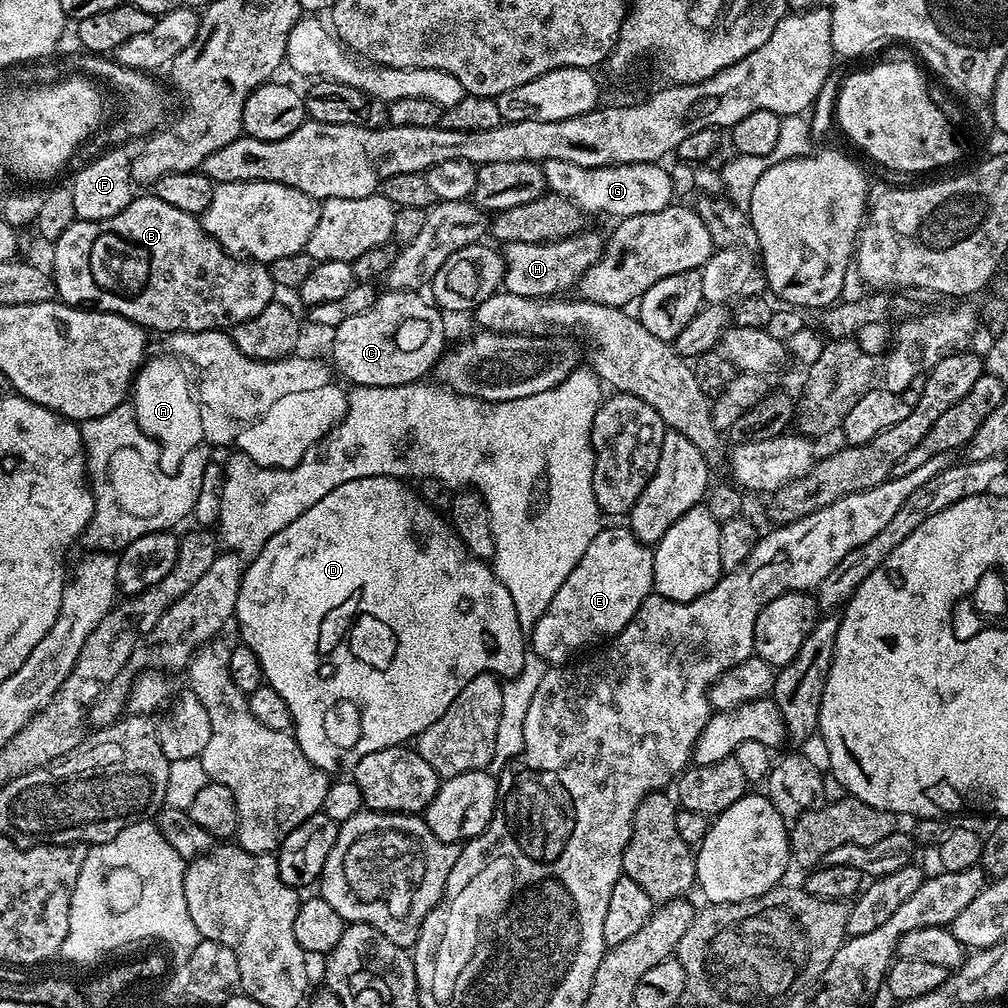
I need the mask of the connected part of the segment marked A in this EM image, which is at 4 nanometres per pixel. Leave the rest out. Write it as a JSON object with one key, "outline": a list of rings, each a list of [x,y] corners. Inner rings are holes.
{"outline":[[[167,355],[149,357],[141,365],[130,390],[130,403],[138,412],[143,428],[151,433],[150,440],[157,441],[162,438],[164,444],[162,468],[166,472],[174,472],[180,458],[198,440],[198,436],[204,436],[204,431],[201,410],[192,397],[187,371],[175,355]]]}

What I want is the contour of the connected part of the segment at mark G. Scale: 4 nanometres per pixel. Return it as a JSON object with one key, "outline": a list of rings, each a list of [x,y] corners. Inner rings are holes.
{"outline":[[[546,160],[542,164],[544,177],[548,188],[557,196],[565,196],[571,200],[577,208],[588,212],[601,212],[604,216],[616,216],[615,218],[627,218],[638,214],[654,214],[654,210],[662,210],[673,203],[674,195],[671,190],[671,174],[663,163],[638,162],[637,164],[607,164],[601,168],[587,168],[578,166],[574,162],[562,162],[561,160]]]}

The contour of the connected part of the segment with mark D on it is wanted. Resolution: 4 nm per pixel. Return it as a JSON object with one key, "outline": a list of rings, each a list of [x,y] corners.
{"outline":[[[371,476],[354,478],[354,482],[342,482],[342,486],[330,490],[326,498],[314,502],[310,510],[298,514],[290,526],[278,530],[274,538],[267,540],[258,555],[247,561],[244,576],[240,580],[234,617],[234,624],[240,627],[239,639],[258,658],[264,684],[273,688],[286,704],[291,720],[290,732],[300,747],[300,753],[325,774],[347,773],[366,754],[403,745],[442,718],[450,702],[454,702],[460,693],[461,684],[456,680],[444,680],[444,676],[436,676],[436,680],[424,680],[424,672],[416,672],[416,668],[424,668],[424,660],[432,660],[428,668],[444,668],[444,660],[456,660],[456,672],[460,672],[460,656],[463,654],[464,672],[470,678],[485,675],[486,670],[491,670],[500,678],[516,678],[524,666],[526,632],[518,622],[514,598],[508,596],[499,575],[485,561],[469,556],[451,523],[445,517],[443,520],[440,517],[443,515],[437,509],[431,508],[404,484],[407,483],[403,479],[394,476]]]}

